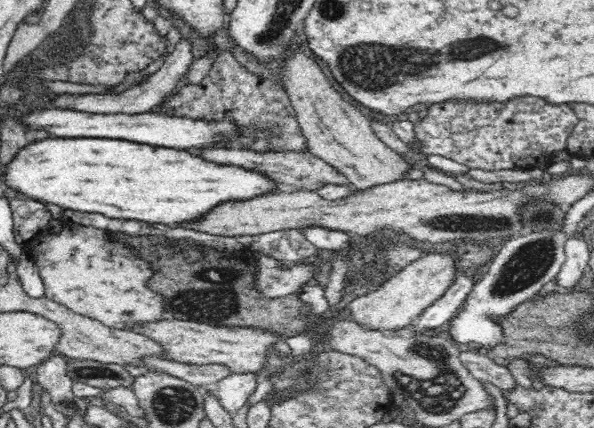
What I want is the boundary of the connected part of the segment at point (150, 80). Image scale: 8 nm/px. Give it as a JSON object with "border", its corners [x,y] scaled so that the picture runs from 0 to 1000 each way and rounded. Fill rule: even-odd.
{"border":[[[303,89],[295,107],[295,117],[278,136],[271,157],[232,199],[221,199],[215,208],[199,220],[185,215],[177,220],[106,217],[82,234],[82,248],[153,266],[237,266],[253,259],[261,245],[268,245],[278,234],[279,224],[290,220],[310,192],[311,182],[308,178],[311,178],[311,168],[322,154],[323,140],[322,93]]]}

